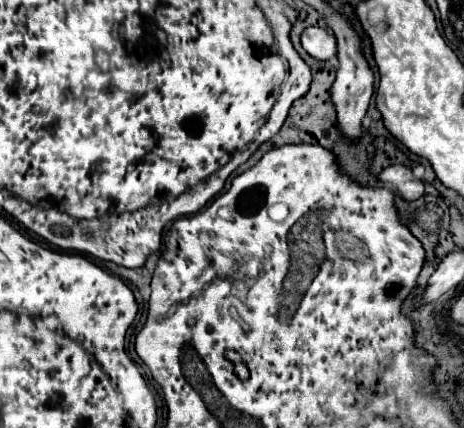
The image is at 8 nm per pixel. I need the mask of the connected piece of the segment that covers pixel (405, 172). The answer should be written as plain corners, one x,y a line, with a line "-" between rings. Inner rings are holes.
396,164
396,166
388,166
382,174
380,180
386,182
388,186
394,186
394,190
404,198
404,200
416,200
424,194
424,180
418,180
412,174
412,168
404,166
404,164

